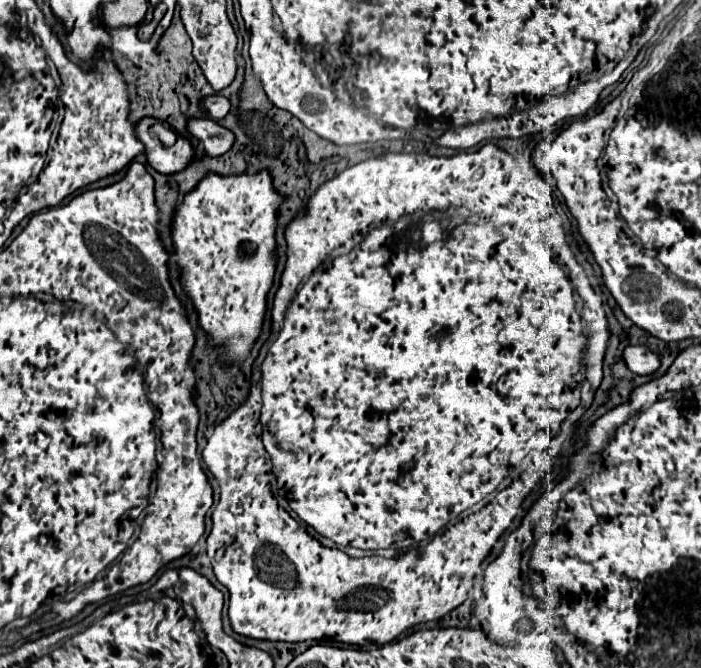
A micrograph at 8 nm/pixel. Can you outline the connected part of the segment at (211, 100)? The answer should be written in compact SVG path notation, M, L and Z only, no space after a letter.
M219 94L219 96L209 96L209 98L201 100L201 106L207 110L209 118L213 118L213 120L225 118L227 112L231 110L229 98L225 98L225 96L221 96L221 94Z

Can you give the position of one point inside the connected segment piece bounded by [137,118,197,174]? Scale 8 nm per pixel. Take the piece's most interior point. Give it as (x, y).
(166, 159)

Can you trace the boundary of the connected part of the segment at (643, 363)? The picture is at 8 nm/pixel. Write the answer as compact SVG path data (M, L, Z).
M627 346L623 358L627 362L627 368L641 376L651 376L661 366L661 358L647 346Z

